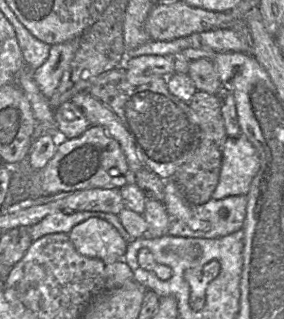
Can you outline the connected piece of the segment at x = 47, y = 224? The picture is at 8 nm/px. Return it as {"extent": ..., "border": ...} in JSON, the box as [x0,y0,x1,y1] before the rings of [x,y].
{"extent":[27,211,98,241],"border":[[[57,211],[45,216],[38,224],[27,228],[32,241],[55,233],[69,234],[72,228],[90,218],[98,218],[94,211],[80,211],[65,214]]]}

